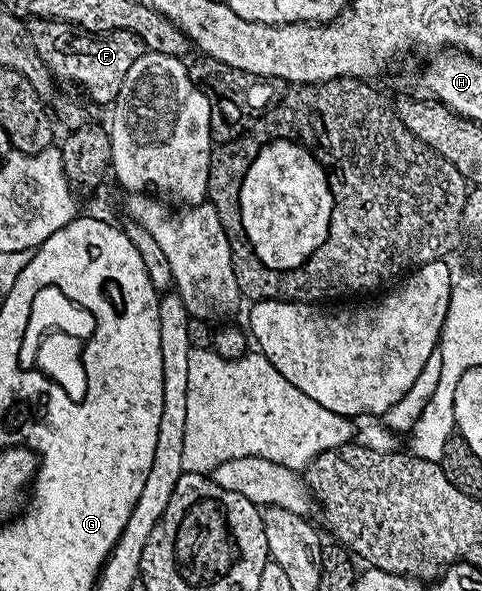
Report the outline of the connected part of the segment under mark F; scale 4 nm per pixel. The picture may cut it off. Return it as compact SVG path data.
M30 19L27 24L29 37L35 46L42 62L49 67L50 72L58 81L70 80L78 84L91 99L97 104L112 105L116 100L119 90L123 86L123 78L127 78L127 70L135 66L135 62L141 57L143 45L141 39L127 30L115 30L114 32L88 32L85 28L79 28L76 24L69 24L65 20L39 20Z

